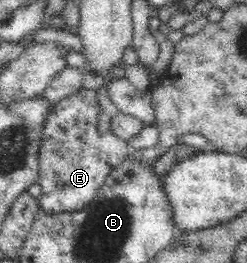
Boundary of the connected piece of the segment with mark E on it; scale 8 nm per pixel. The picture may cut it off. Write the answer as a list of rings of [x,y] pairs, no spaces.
[[[82,86],[78,91],[74,91],[64,99],[52,104],[50,111],[46,113],[44,133],[40,137],[40,147],[38,147],[38,177],[35,181],[41,187],[40,196],[37,199],[39,207],[46,213],[83,210],[98,195],[98,191],[108,174],[117,168],[130,153],[127,143],[111,130],[110,125],[105,132],[99,130],[98,116],[100,111],[96,89],[90,90]]]

